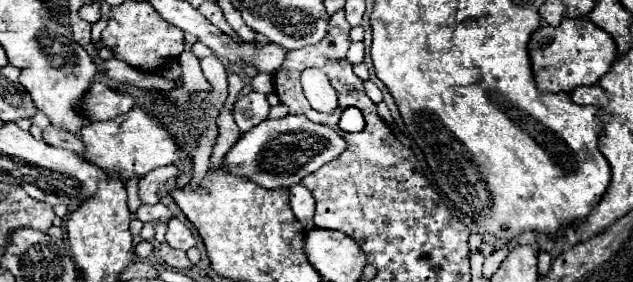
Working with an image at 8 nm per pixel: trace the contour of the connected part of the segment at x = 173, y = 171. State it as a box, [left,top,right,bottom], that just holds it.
[138,165,178,205]

